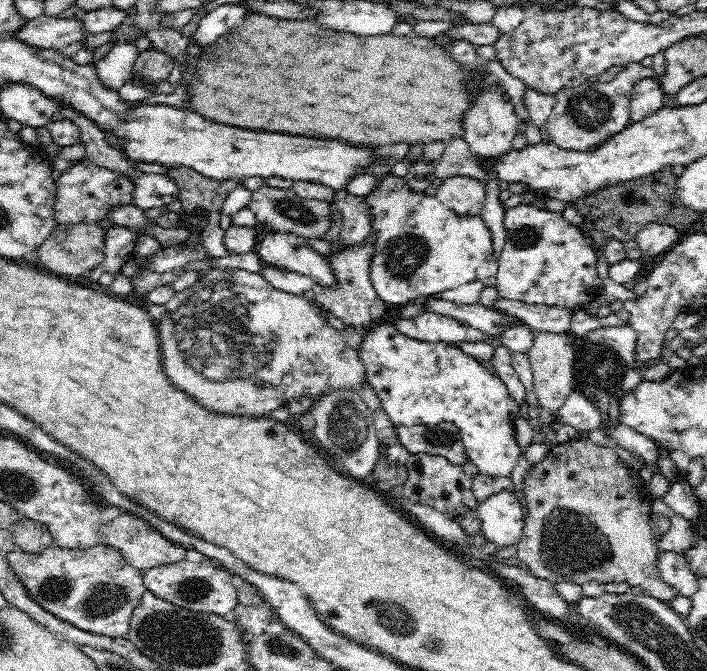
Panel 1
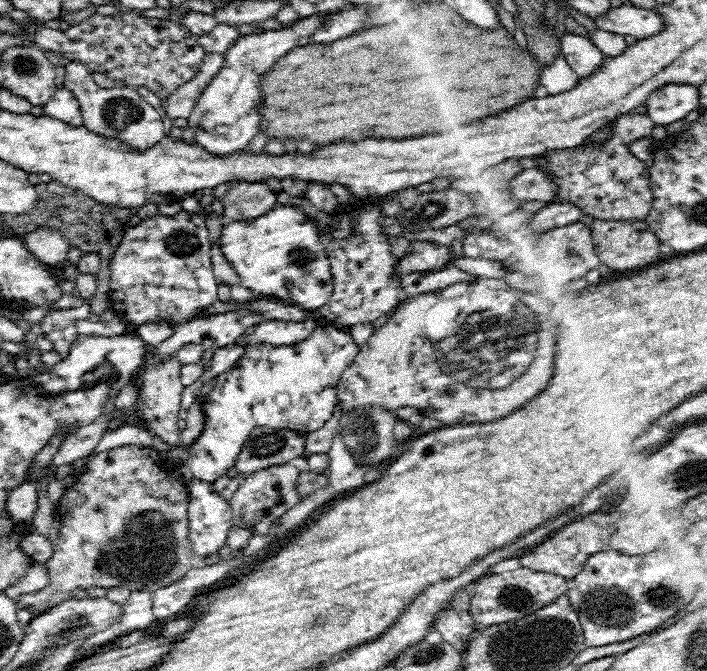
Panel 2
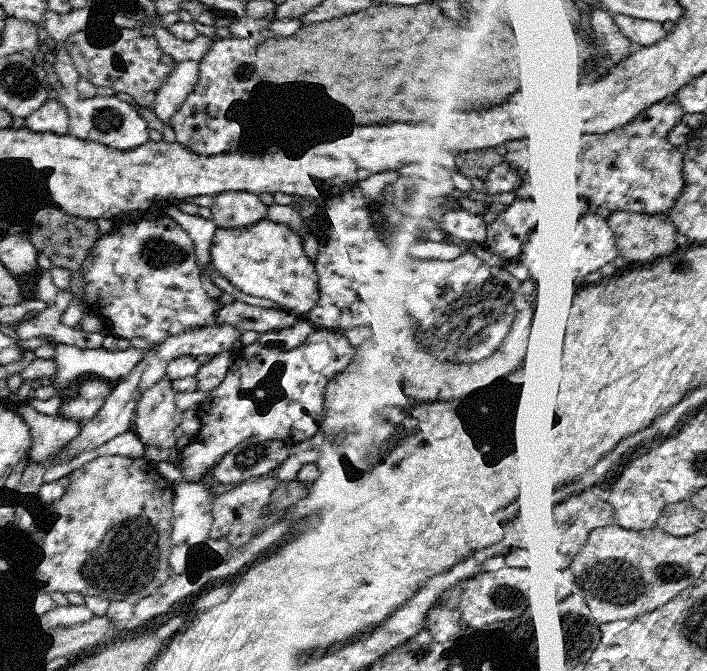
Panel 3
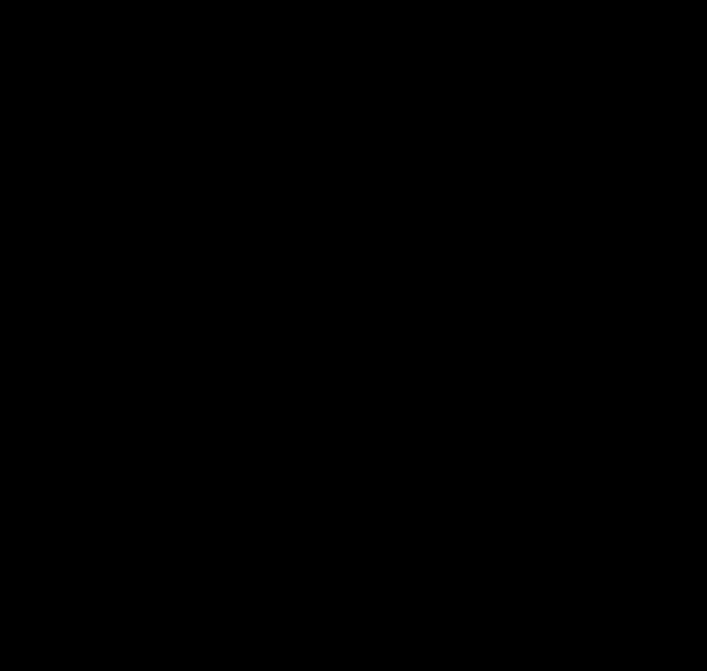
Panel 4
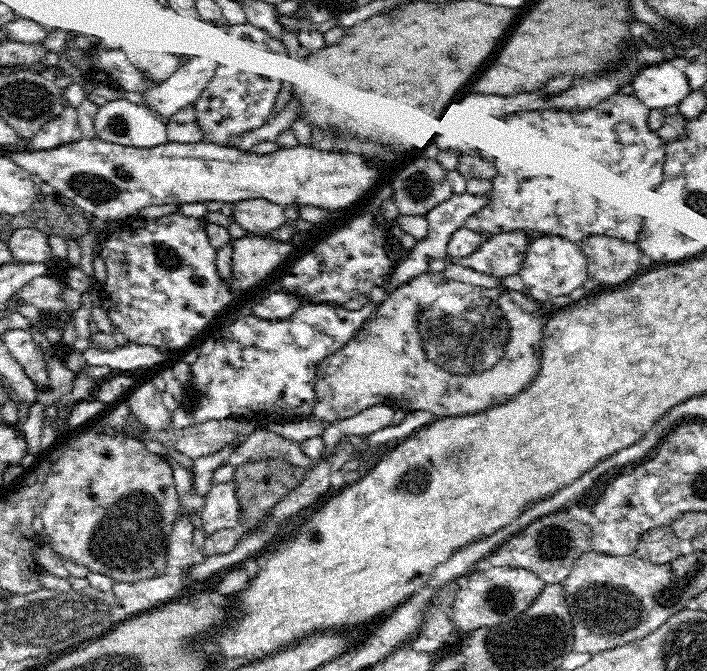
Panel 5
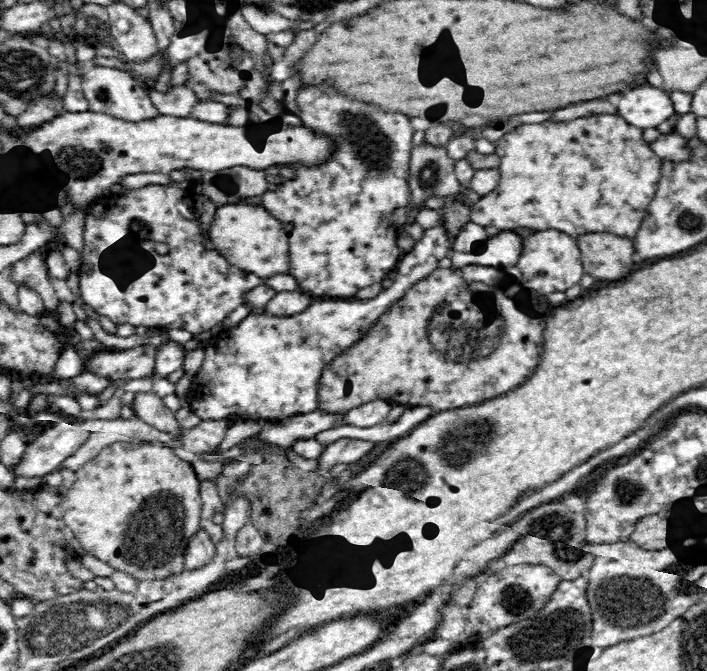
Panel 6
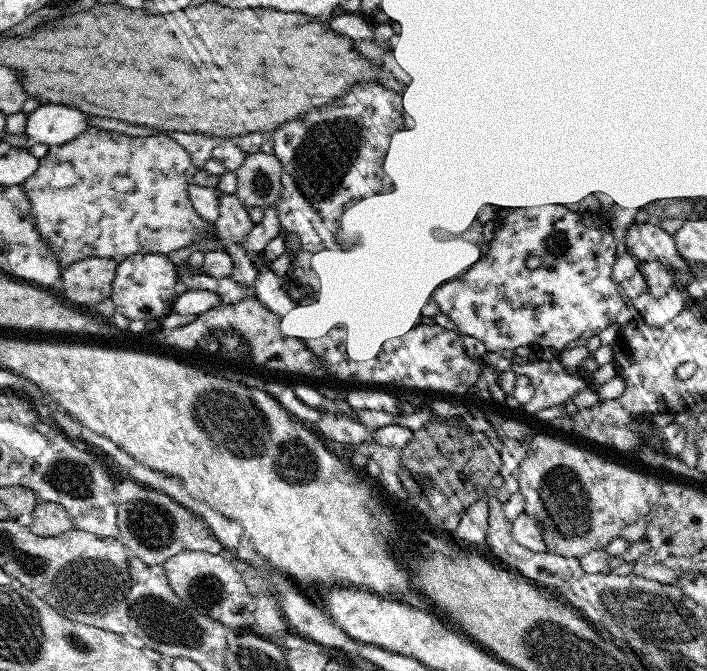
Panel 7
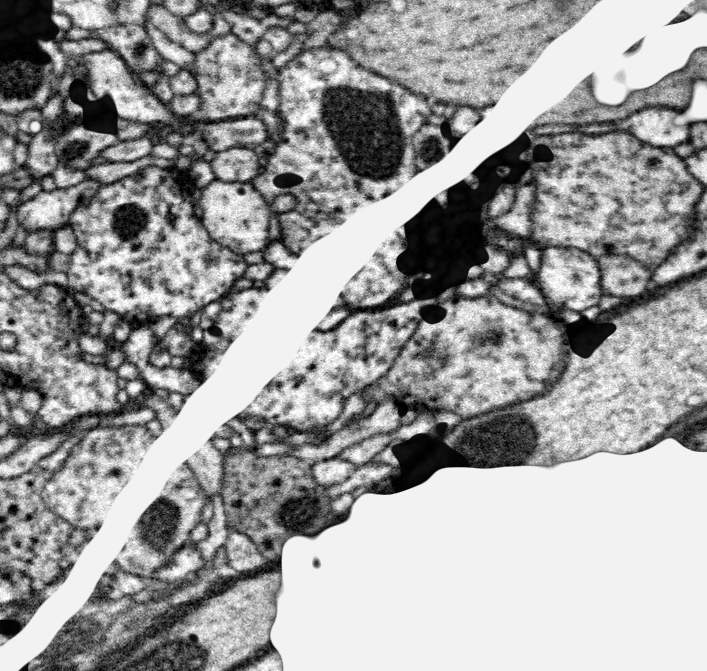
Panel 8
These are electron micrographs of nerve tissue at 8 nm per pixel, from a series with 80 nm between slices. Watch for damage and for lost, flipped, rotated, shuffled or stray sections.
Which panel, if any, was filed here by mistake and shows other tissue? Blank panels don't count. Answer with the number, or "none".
none

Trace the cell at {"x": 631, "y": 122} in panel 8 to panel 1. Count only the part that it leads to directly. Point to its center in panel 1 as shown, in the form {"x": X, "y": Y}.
{"x": 20, "y": 103}

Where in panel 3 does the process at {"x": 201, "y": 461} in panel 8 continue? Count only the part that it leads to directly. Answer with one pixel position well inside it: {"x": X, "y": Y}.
{"x": 154, "y": 423}

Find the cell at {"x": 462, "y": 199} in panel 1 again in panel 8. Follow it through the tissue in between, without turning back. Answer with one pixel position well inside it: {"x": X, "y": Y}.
{"x": 230, "y": 164}

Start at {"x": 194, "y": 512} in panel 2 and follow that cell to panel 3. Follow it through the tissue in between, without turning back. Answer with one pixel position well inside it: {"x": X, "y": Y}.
{"x": 193, "y": 516}

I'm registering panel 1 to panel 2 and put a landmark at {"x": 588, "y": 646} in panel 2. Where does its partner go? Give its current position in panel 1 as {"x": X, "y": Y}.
{"x": 123, "y": 639}

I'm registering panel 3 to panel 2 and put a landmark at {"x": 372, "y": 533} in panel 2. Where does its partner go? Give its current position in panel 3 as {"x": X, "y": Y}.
{"x": 358, "y": 531}

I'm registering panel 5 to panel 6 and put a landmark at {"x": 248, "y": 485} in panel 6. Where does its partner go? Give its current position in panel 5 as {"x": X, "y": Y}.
{"x": 227, "y": 481}

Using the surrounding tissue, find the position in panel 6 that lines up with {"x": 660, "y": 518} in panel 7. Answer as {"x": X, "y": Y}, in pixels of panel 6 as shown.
{"x": 61, "y": 539}

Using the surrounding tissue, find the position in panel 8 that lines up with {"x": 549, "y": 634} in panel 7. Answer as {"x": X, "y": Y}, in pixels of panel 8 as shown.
{"x": 169, "y": 654}

